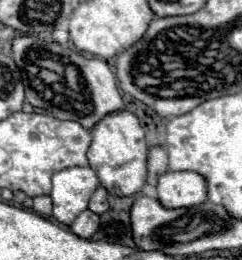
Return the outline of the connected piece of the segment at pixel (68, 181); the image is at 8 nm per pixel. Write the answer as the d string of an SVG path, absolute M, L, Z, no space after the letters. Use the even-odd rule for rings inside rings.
M90 166L84 168L66 168L52 176L52 202L54 212L52 216L60 222L70 226L74 218L88 208L88 200L94 190L100 186L96 172Z

